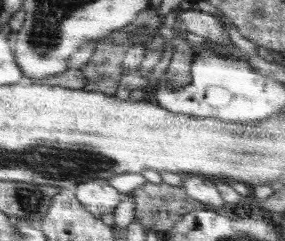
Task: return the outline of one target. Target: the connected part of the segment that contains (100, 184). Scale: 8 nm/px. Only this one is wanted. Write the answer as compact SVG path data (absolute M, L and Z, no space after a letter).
M106 178L91 179L78 183L73 188L73 192L77 201L96 218L105 214L113 214L122 198L117 189L109 185Z

